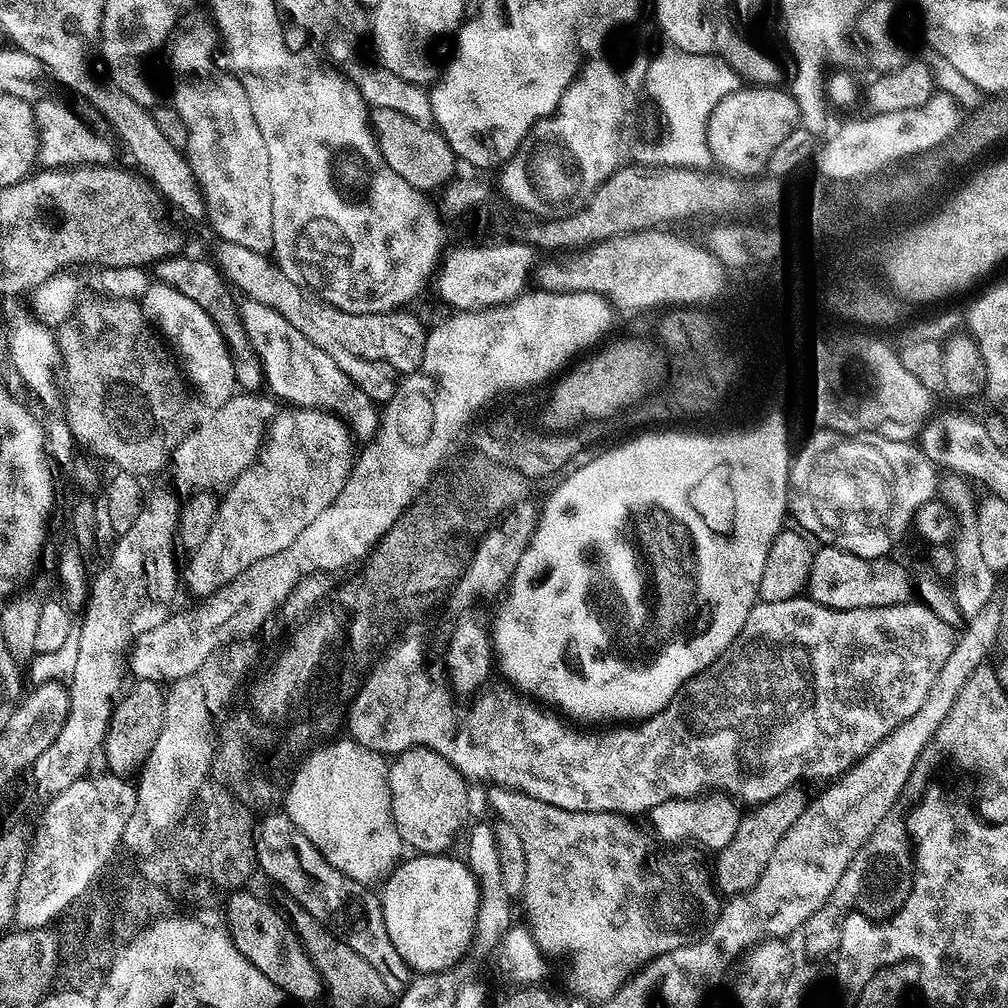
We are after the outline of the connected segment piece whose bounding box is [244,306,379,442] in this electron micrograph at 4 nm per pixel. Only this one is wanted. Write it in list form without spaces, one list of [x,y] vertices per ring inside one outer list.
[[[259,306],[253,311],[254,316],[245,317],[244,333],[263,367],[269,393],[279,401],[284,400],[283,403],[295,407],[333,411],[348,421],[355,439],[362,442],[372,439],[379,424],[379,413],[369,396],[355,387],[350,377],[338,369],[330,355],[318,349],[314,342],[310,342],[276,311]]]

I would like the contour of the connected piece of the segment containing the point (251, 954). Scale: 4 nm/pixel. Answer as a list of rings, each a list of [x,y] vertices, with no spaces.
[[[235,891],[226,900],[228,901],[228,924],[226,923],[226,931],[232,937],[232,945],[256,967],[259,975],[266,977],[273,989],[281,988],[286,995],[293,996],[296,1000],[318,999],[323,992],[326,992],[324,977],[316,969],[314,962],[308,956],[308,952],[302,946],[295,928],[286,919],[285,913],[283,916],[282,913],[275,912],[266,901],[259,900],[254,893],[248,891]]]

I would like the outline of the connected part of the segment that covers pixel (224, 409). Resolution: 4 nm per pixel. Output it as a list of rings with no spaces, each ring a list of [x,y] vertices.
[[[233,394],[229,400],[222,402],[222,406],[211,409],[212,417],[209,420],[181,438],[170,461],[177,493],[191,494],[197,490],[217,490],[220,487],[223,489],[237,480],[252,464],[266,427],[278,411],[277,401],[271,395],[260,395]]]

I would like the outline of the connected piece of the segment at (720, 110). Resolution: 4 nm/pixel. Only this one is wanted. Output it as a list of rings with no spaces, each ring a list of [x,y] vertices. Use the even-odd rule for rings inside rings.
[[[741,86],[716,103],[708,118],[705,138],[713,161],[725,173],[737,178],[759,177],[756,175],[765,171],[775,147],[797,127],[796,97],[782,89],[780,86]]]

